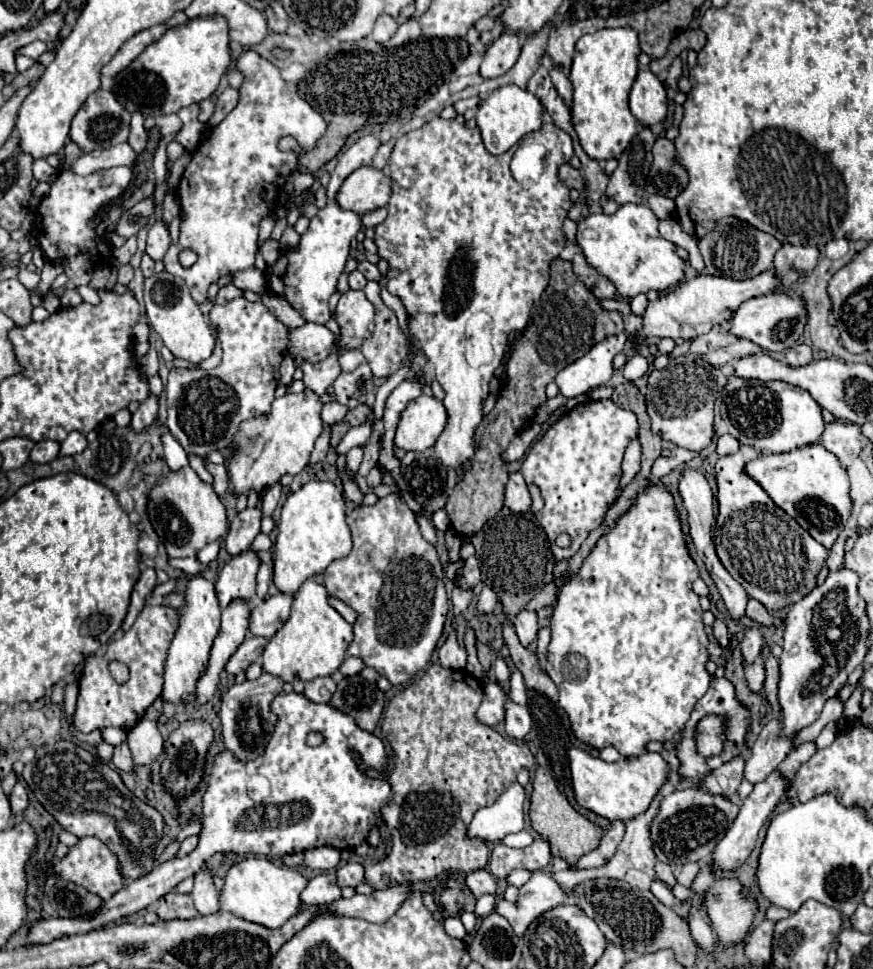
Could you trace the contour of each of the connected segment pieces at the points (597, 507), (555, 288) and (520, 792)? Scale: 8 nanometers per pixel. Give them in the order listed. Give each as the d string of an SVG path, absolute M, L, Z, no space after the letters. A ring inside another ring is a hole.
M610 399L586 401L562 415L524 457L520 473L526 483L534 483L542 491L544 509L536 513L536 519L548 535L556 563L576 555L590 531L604 523L608 509L622 495L622 457L636 435L638 419L632 411L620 409ZM560 533L572 537L570 549L556 547L554 541Z
M560 257L554 259L550 267L550 285L542 293L542 299L534 309L528 329L514 345L508 359L508 383L500 391L492 413L486 415L476 429L474 457L470 459L470 469L462 471L456 477L456 483L448 495L446 511L452 529L458 535L472 537L502 509L508 469L506 463L502 463L500 453L508 447L514 435L534 419L536 407L546 401L546 385L554 381L560 369L580 359L594 343L598 343L606 335L616 335L622 329L622 315L618 315L618 311L604 311L598 305L596 297L574 275L572 263Z
M516 781L512 783L492 807L480 809L470 827L470 837L480 837L486 841L502 841L508 833L518 833L524 829L524 787Z

